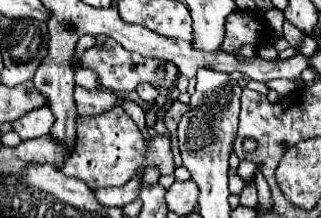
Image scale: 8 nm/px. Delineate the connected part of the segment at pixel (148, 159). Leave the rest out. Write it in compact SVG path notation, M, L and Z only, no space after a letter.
M113 108L95 116L77 118L77 146L75 154L63 164L61 172L83 180L93 190L105 186L123 186L139 172L147 168L157 168L161 176L173 174L173 154L167 136L153 136L145 140L133 118L125 114L123 108Z

